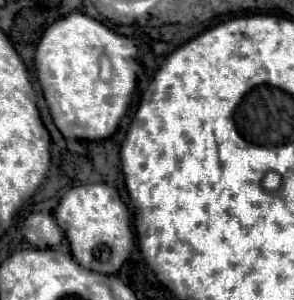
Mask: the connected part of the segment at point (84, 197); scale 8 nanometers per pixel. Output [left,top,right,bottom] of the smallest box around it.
[54,182,134,274]

